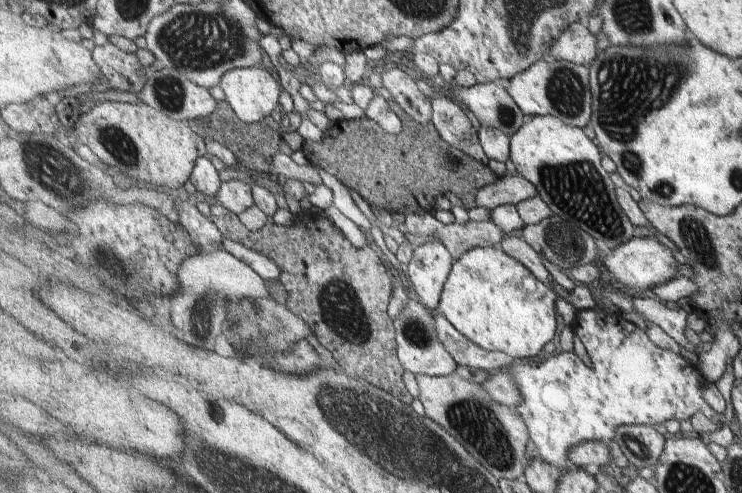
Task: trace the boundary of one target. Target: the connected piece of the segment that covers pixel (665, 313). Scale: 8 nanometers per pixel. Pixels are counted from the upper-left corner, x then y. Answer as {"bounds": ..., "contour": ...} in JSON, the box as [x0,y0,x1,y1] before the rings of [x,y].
{"bounds":[632,297,687,331],"contour":[[[632,297],[632,302],[633,310],[642,314],[642,316],[656,324],[663,331],[667,330],[667,328],[669,330],[673,330],[673,328],[683,330],[686,326],[687,313],[681,308],[676,311],[651,298]]]}

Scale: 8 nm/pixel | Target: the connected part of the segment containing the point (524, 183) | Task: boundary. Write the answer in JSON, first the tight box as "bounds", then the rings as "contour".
{"bounds":[476,175,538,210],"contour":[[[521,175],[503,176],[485,188],[476,197],[477,206],[495,210],[501,205],[519,204],[523,200],[538,196],[537,187]]]}

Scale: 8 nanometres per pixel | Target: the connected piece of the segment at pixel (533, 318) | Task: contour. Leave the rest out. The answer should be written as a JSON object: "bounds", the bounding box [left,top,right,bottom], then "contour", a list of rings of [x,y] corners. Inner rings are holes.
{"bounds":[437,245,559,361],"contour":[[[501,245],[477,247],[455,260],[449,280],[445,283],[437,313],[443,314],[459,332],[489,351],[505,352],[517,361],[533,358],[557,336],[556,300],[559,296],[541,282],[527,266],[509,256]]]}

